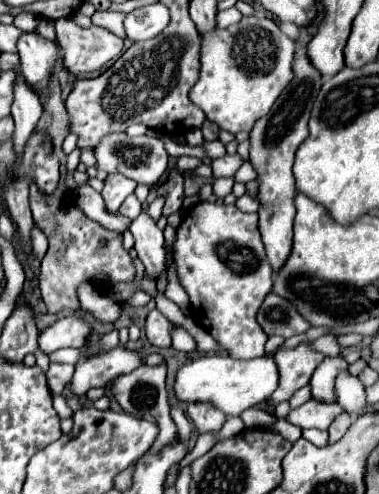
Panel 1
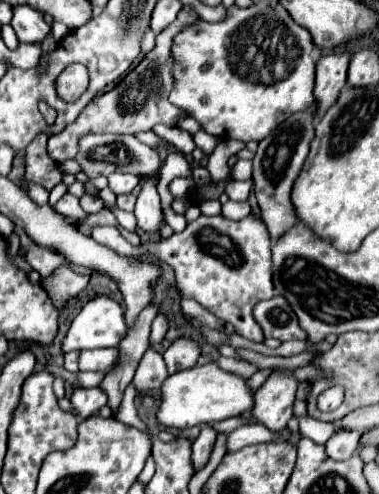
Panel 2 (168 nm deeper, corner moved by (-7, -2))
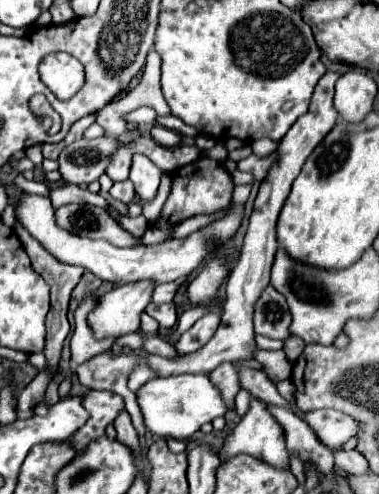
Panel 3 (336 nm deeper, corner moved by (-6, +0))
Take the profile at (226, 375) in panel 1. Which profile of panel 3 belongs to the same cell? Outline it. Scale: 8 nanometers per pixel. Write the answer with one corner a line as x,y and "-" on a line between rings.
180,374
180,376
168,376
168,378
154,378
146,382
138,392
136,400
140,404
140,410
144,414
144,424
150,432
162,438
178,438
186,440
196,430
200,430
202,424
212,422
218,416
224,416
228,412
226,402
220,394
220,390
214,386
208,374

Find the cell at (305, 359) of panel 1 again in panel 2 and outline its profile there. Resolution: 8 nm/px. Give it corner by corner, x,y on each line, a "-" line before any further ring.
291,370
273,372
265,384
255,392
251,416
255,422
263,424
271,432
281,432
287,428
289,418
293,416
297,380
291,376

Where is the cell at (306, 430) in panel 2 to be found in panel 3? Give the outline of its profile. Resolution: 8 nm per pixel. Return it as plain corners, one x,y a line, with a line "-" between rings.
236,366
238,368
238,374
240,374
240,382
246,390
250,390
252,396
260,398
262,402
266,404
272,404
272,406
282,406
282,408
288,408
290,412
294,412
296,416
300,416
300,408
288,400
284,400
276,386
268,380
268,376
260,370
250,370
250,368
242,368
242,366

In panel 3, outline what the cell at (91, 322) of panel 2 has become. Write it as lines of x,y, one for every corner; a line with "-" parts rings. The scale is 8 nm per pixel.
136,282
118,286
112,292
100,296
88,316
94,336
100,340
136,332
140,328
140,314
148,306
152,290
152,282

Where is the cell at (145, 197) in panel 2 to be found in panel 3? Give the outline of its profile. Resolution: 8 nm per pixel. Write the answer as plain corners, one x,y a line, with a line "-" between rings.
134,154
132,168
130,168
130,180
134,184
136,194
144,200
150,202
156,196
158,184
160,184
160,168
144,154

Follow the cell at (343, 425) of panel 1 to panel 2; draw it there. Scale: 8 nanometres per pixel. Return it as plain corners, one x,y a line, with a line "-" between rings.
337,430
327,442
327,456
333,460
349,460
359,444
361,434
355,430

